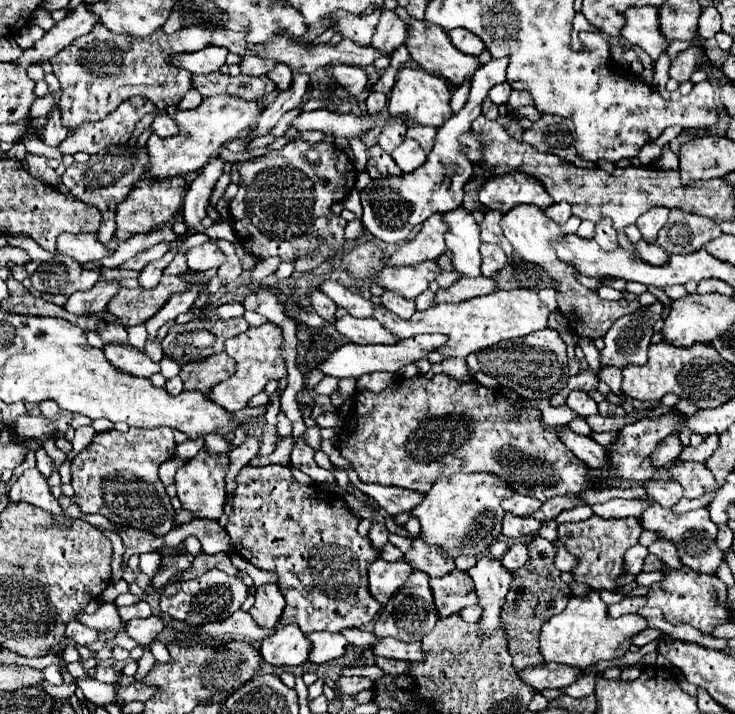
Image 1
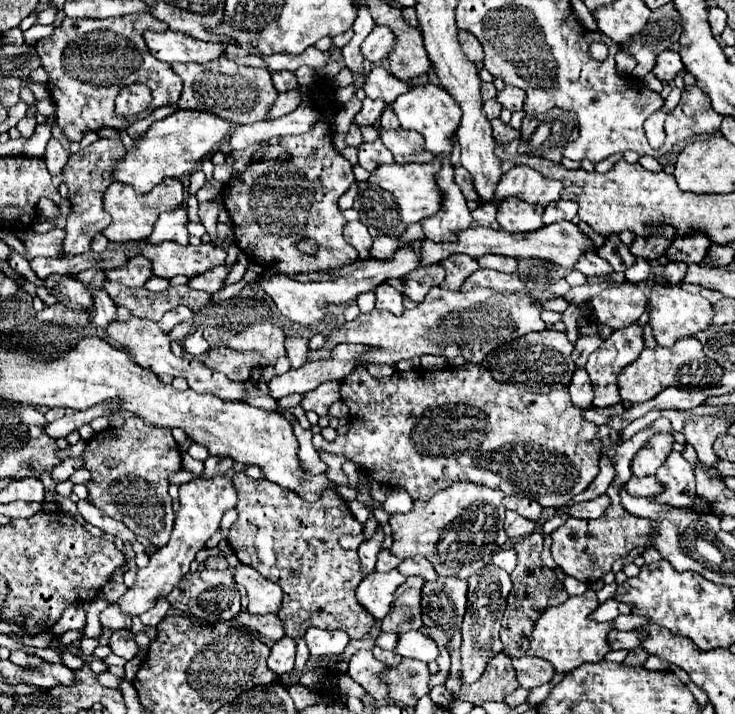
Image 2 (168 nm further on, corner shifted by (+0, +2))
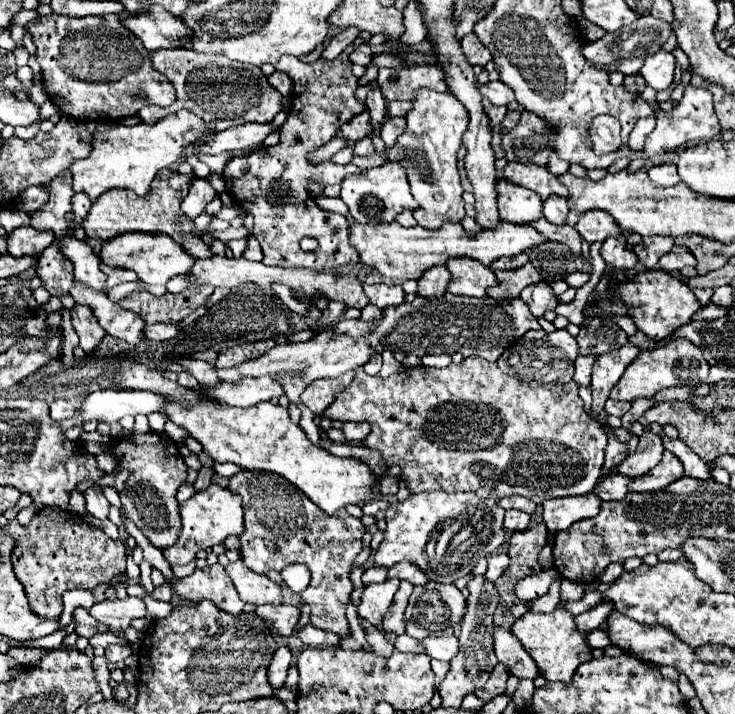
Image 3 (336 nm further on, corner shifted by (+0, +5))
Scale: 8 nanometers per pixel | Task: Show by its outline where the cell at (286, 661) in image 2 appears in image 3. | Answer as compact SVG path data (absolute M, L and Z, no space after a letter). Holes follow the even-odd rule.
M281 646L273 654L273 660L269 664L269 684L273 688L281 688L283 686L289 666L291 666L291 650L289 650L289 646Z

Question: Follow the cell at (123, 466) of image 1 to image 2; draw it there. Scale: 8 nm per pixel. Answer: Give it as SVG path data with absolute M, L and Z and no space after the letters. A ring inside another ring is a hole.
M127 419L121 429L107 429L103 433L97 433L83 453L85 457L85 469L91 471L91 481L87 485L89 497L87 501L95 507L103 509L111 519L117 519L125 523L135 535L145 537L155 547L165 547L169 543L175 513L171 507L171 497L167 493L169 489L169 475L181 469L181 451L175 443L171 429L167 427L155 427L141 419Z

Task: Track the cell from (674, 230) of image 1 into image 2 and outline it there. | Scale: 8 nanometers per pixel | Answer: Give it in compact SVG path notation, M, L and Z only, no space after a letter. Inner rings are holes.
M693 233L693 237L675 237L665 257L669 261L683 261L687 265L703 263L707 249L709 249L709 241L705 241L701 233Z

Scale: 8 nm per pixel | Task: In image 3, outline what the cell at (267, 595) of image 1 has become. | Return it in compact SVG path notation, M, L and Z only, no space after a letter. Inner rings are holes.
M241 560L229 564L225 570L231 576L231 580L233 580L243 602L251 602L255 606L259 606L259 604L273 604L273 606L281 604L281 588L273 580L249 570Z

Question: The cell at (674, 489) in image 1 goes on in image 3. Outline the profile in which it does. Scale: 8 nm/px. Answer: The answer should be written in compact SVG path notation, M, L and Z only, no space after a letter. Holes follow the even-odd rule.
M611 474L607 478L603 478L597 486L595 486L595 494L601 500L621 500L629 494L629 482L633 482L633 478L625 478L621 474Z

